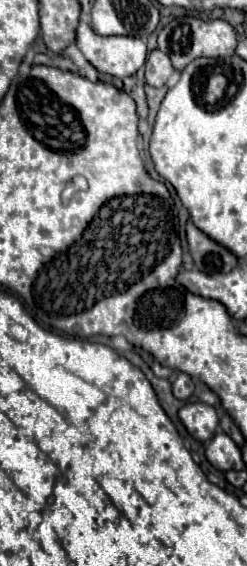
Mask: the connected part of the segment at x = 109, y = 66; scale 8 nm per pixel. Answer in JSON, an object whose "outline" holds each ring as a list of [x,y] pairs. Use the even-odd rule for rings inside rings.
{"outline":[[[84,20],[76,28],[76,46],[84,58],[110,76],[132,76],[146,62],[146,44],[142,38],[130,36],[98,36]]]}

